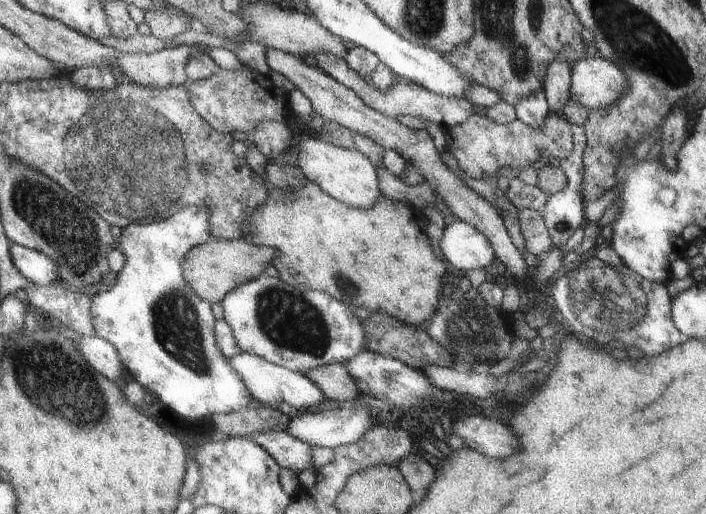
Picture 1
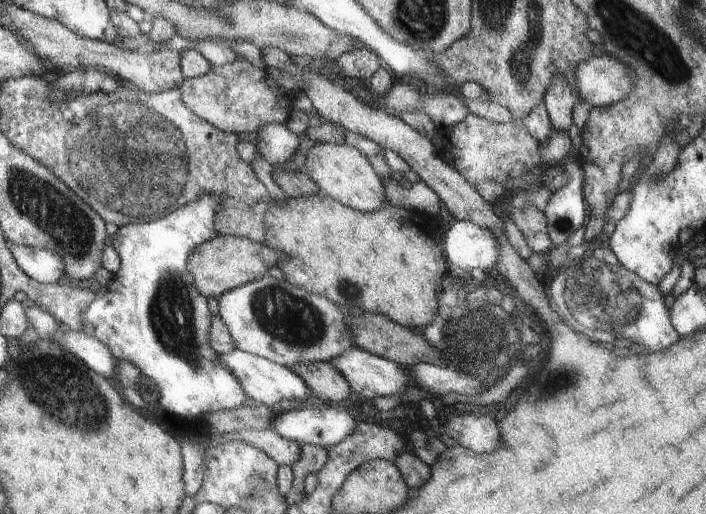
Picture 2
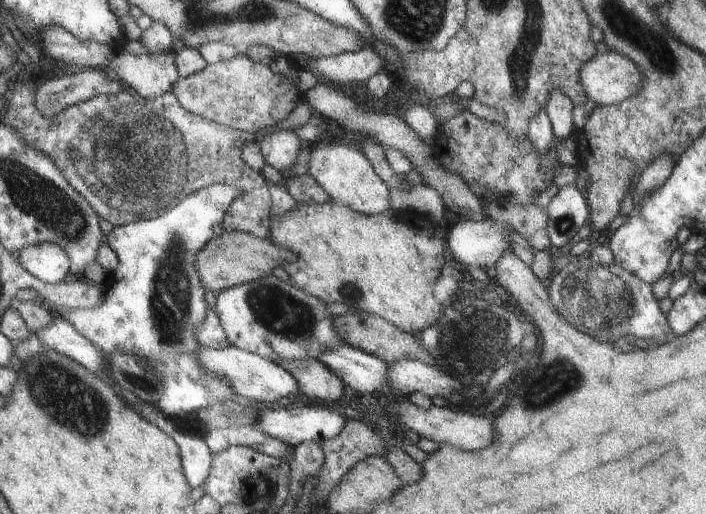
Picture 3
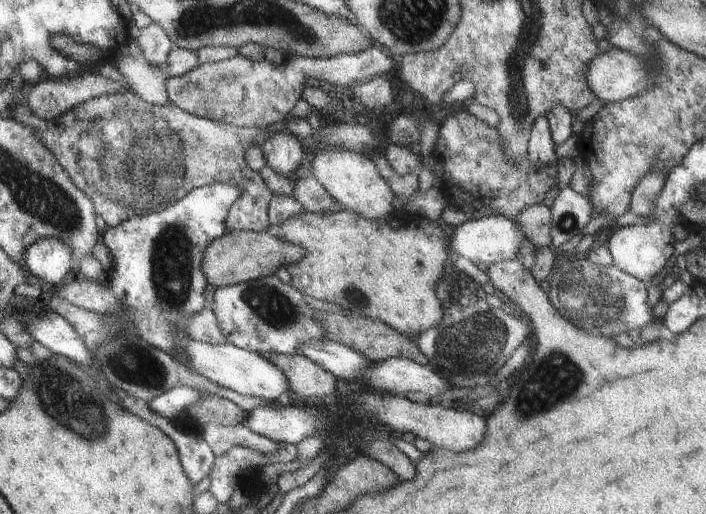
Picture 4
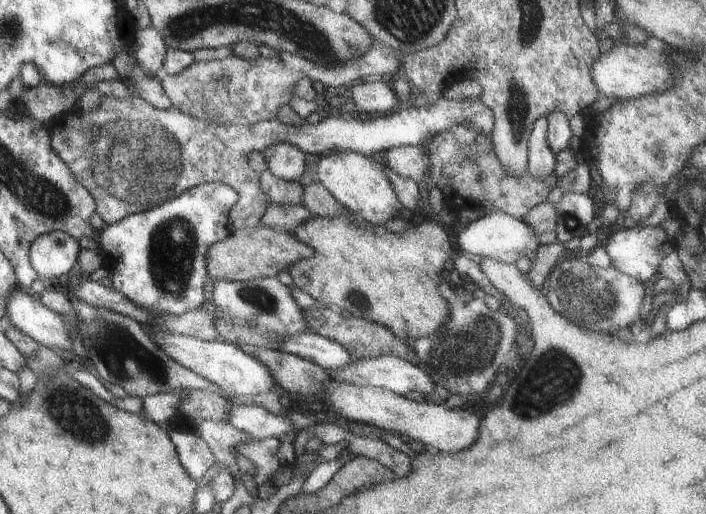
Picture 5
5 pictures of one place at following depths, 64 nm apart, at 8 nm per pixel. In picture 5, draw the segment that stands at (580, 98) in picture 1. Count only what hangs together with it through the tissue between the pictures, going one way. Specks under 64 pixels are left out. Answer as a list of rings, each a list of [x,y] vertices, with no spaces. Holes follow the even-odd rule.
[[[615,44],[611,50],[603,52],[591,66],[591,80],[595,88],[601,92],[601,98],[633,100],[639,96],[665,92],[671,86],[673,64],[665,60],[665,52],[657,52],[647,46],[623,46]]]

